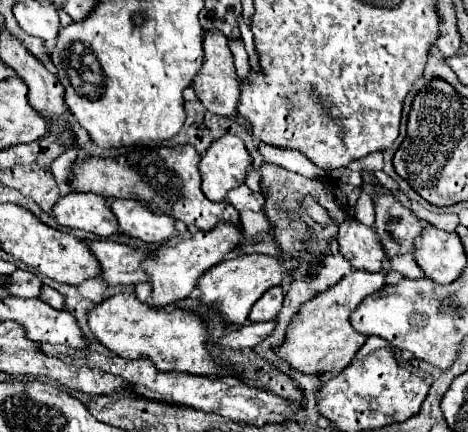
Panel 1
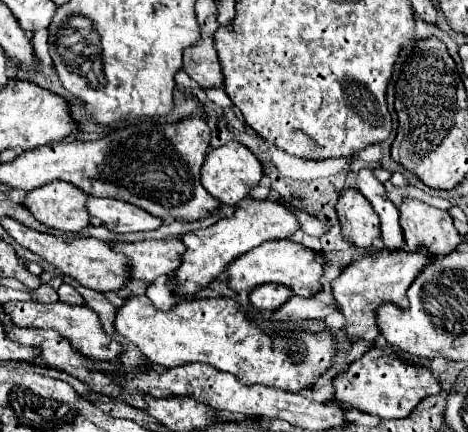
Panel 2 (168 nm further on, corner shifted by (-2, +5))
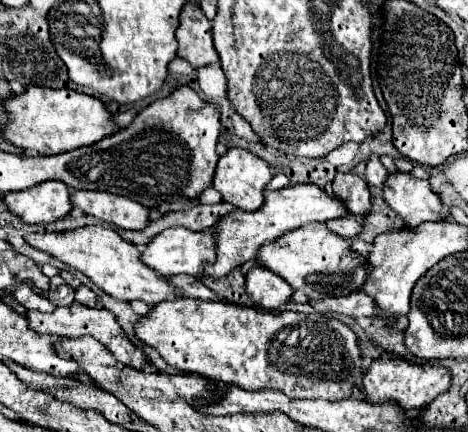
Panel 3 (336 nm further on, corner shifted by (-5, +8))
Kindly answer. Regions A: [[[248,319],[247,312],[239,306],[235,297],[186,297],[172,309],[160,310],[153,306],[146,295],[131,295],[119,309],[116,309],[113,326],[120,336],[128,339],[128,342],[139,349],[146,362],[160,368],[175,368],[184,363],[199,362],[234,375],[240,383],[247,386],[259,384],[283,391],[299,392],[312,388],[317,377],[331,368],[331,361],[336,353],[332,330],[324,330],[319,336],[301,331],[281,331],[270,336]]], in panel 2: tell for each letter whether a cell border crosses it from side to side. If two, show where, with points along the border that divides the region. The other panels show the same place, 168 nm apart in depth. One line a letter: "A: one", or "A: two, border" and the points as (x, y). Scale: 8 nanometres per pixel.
A: one

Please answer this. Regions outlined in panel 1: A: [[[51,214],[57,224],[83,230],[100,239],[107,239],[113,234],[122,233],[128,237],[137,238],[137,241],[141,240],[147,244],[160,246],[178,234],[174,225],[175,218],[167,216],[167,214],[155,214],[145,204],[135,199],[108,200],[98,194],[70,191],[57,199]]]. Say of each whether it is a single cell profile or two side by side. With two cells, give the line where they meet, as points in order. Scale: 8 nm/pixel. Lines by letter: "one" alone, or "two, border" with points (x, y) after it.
A: two, border (109, 200), (109, 210), (116, 219), (117, 229), (120, 232)

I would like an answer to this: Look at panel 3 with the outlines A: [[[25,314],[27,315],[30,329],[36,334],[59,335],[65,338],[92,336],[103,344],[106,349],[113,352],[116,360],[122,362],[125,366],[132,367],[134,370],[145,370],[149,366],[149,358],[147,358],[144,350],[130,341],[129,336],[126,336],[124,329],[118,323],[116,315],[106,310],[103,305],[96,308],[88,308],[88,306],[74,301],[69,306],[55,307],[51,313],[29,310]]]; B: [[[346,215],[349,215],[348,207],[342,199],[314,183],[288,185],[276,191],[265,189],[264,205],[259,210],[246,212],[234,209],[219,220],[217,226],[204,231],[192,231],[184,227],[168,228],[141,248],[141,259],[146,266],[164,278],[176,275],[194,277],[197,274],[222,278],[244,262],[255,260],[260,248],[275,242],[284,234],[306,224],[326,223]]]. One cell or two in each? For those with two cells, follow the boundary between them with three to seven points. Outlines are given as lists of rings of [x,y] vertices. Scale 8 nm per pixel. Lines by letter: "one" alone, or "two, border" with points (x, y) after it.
A: one
B: two, border (214, 228), (217, 241), (216, 257), (212, 263), (208, 263), (204, 267), (203, 274)

